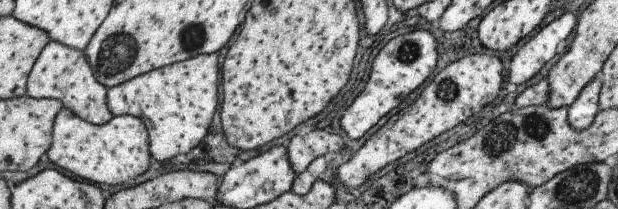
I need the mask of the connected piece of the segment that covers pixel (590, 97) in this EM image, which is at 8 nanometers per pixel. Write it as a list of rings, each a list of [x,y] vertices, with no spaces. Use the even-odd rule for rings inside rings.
[[[595,77],[575,99],[575,102],[568,107],[568,123],[574,131],[585,130],[600,111],[599,95],[601,92],[602,80]]]

